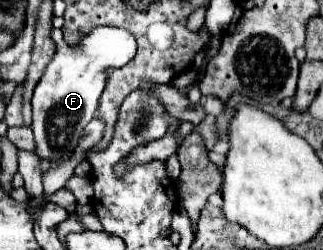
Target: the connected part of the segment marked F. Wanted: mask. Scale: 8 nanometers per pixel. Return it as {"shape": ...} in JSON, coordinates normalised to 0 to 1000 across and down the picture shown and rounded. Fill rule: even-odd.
{"shape":[[[307,104],[276,144],[263,144],[245,184],[214,184],[183,112],[161,112],[158,152],[170,168],[170,224],[152,248],[139,296],[102,360],[102,552],[108,616],[121,640],[152,656],[195,648],[238,592],[257,512],[282,488],[300,448],[307,384],[325,352],[325,272],[387,264],[418,224],[418,152],[381,112]]]}

